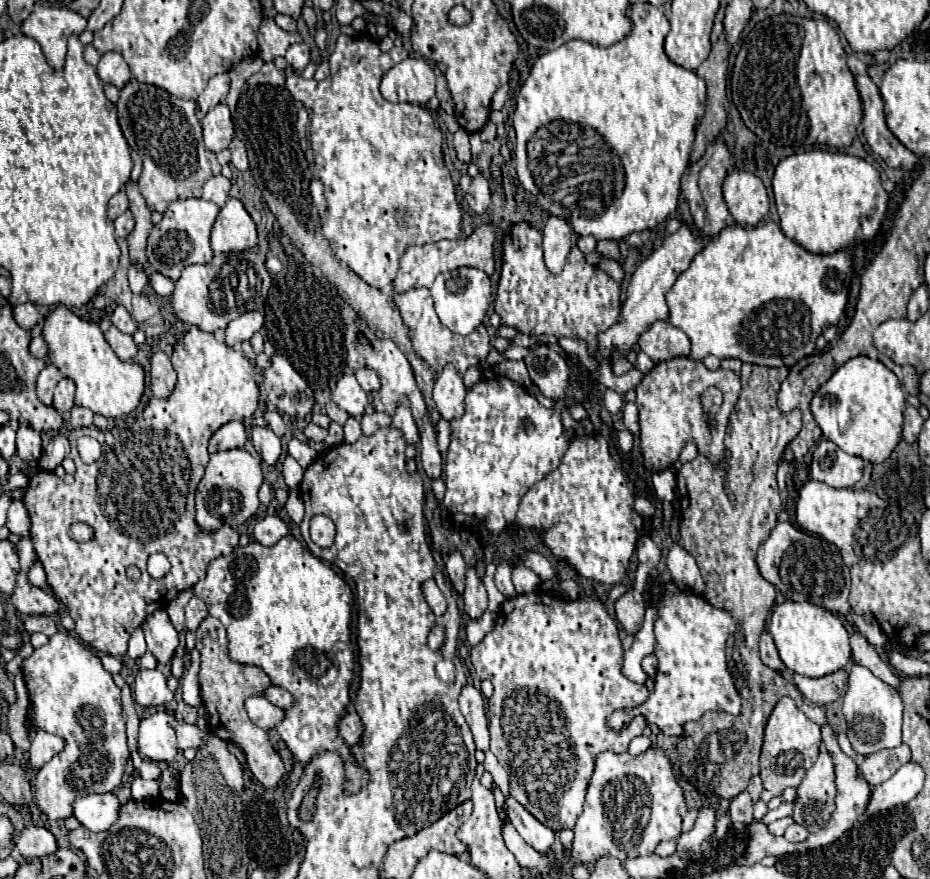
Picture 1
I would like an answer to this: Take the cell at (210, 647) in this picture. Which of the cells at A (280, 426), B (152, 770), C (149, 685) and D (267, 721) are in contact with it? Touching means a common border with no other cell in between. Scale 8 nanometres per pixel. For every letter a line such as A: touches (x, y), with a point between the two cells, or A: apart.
A: apart
B: apart
C: apart
D: touches (249, 715)

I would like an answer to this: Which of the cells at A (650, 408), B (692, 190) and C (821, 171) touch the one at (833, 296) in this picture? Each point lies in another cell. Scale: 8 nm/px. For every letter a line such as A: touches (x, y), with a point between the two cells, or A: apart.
A: touches (694, 358)
B: touches (717, 235)
C: touches (805, 247)

